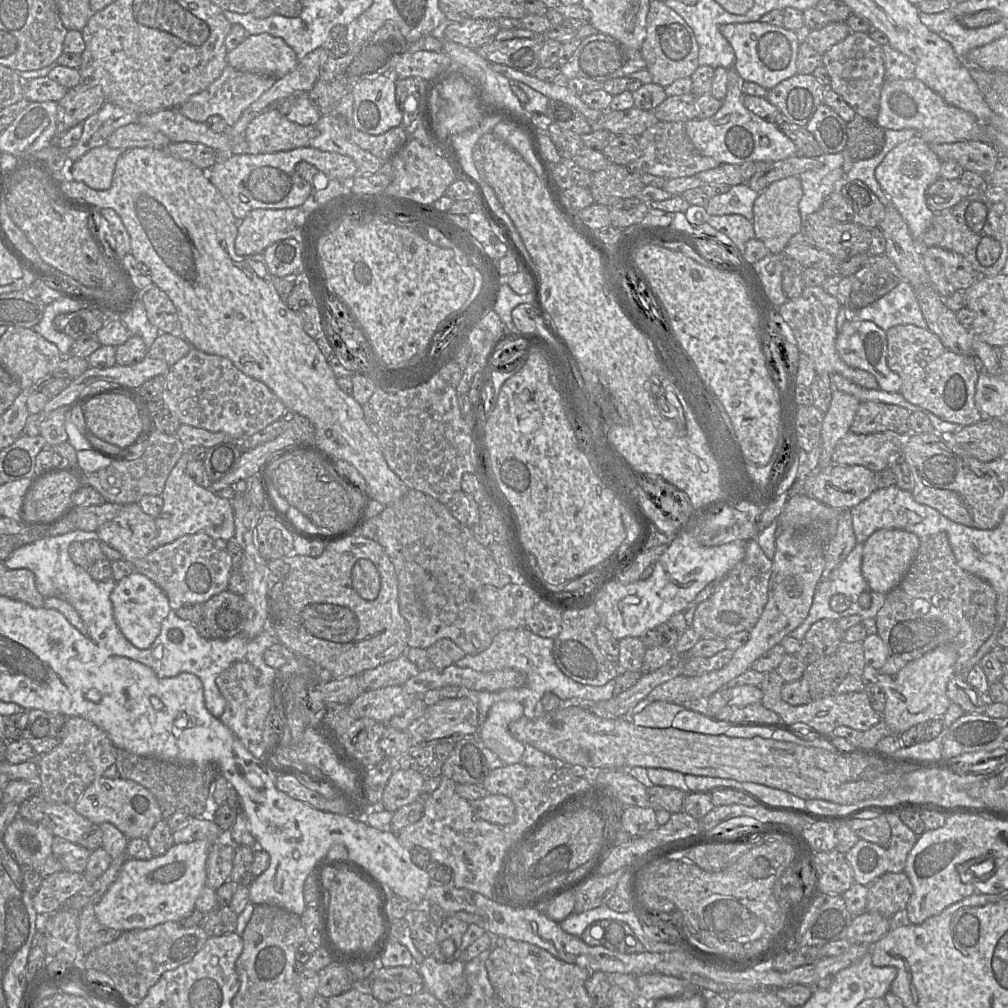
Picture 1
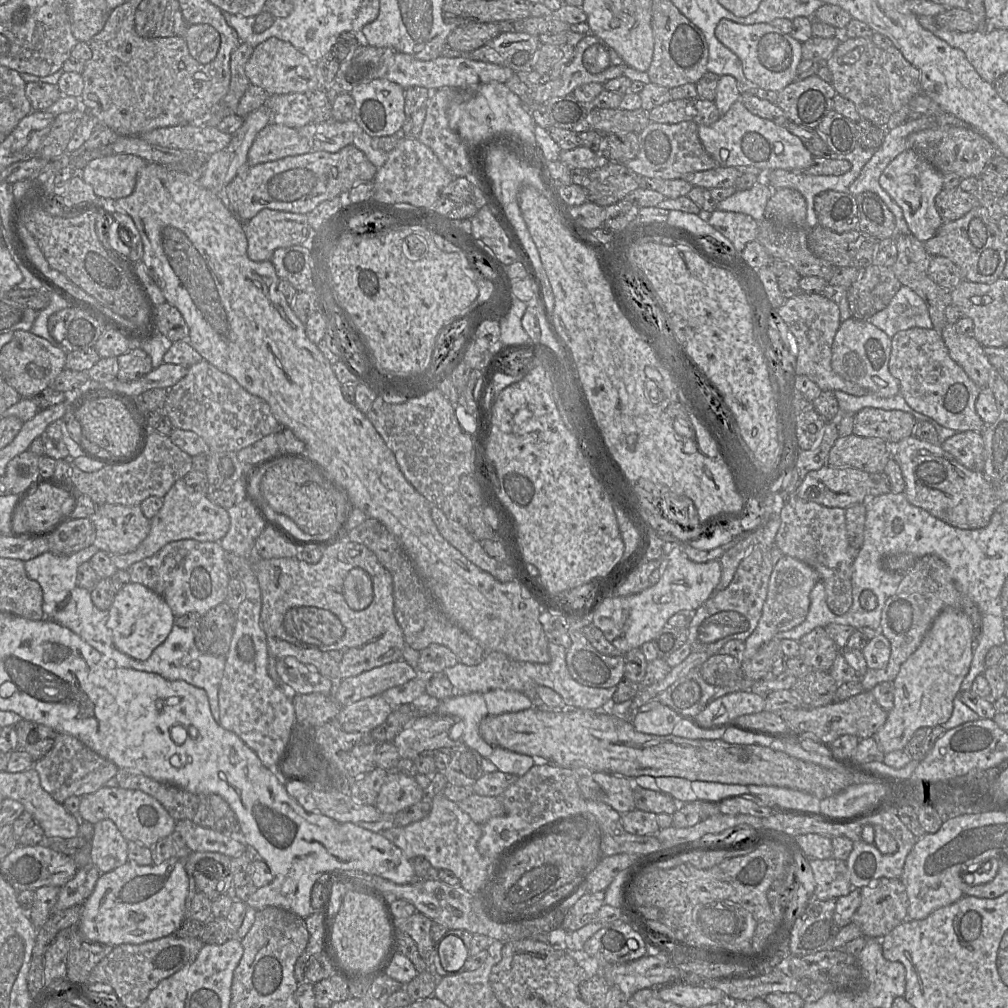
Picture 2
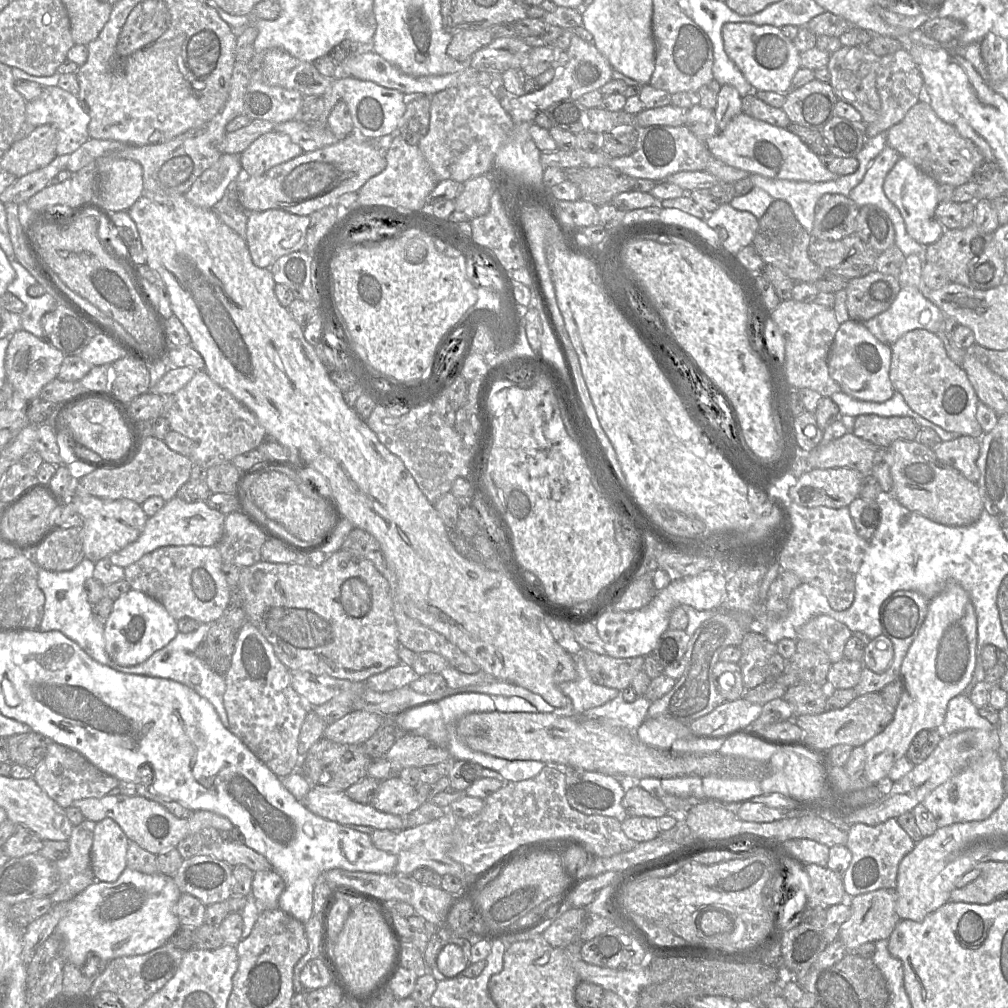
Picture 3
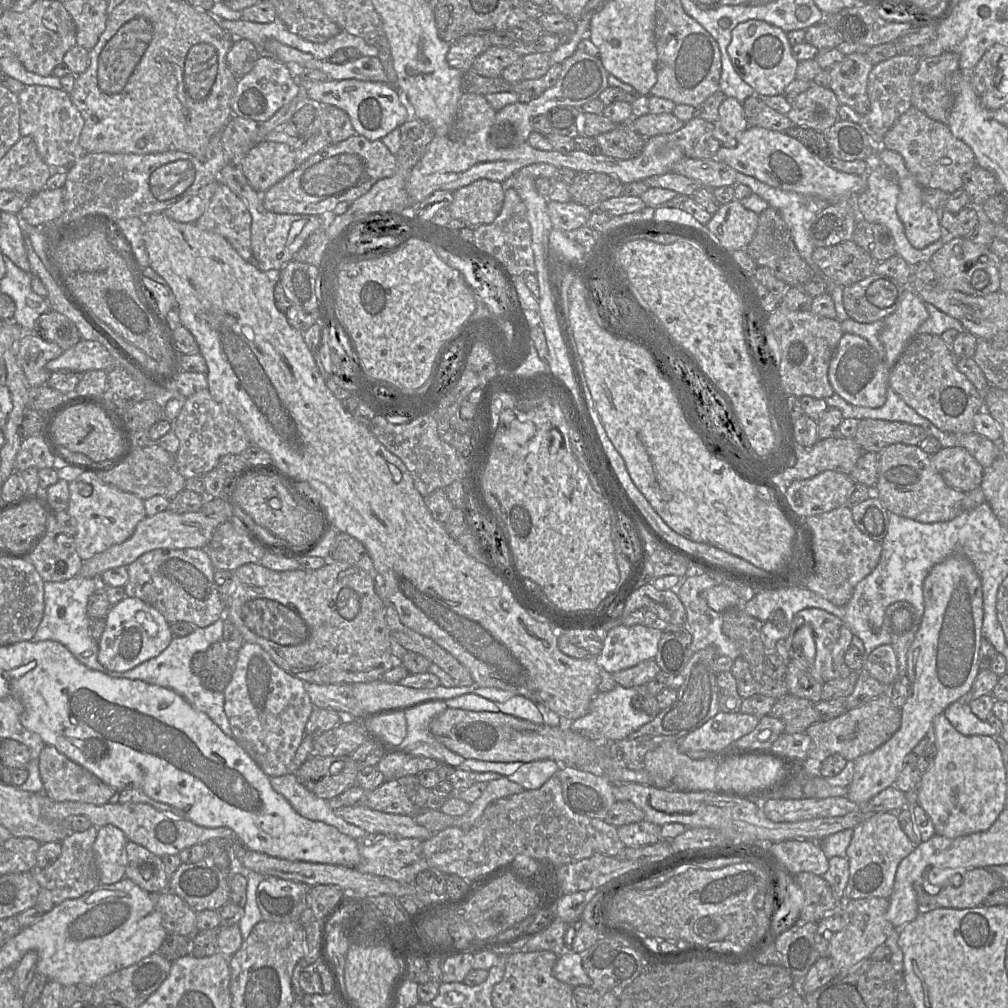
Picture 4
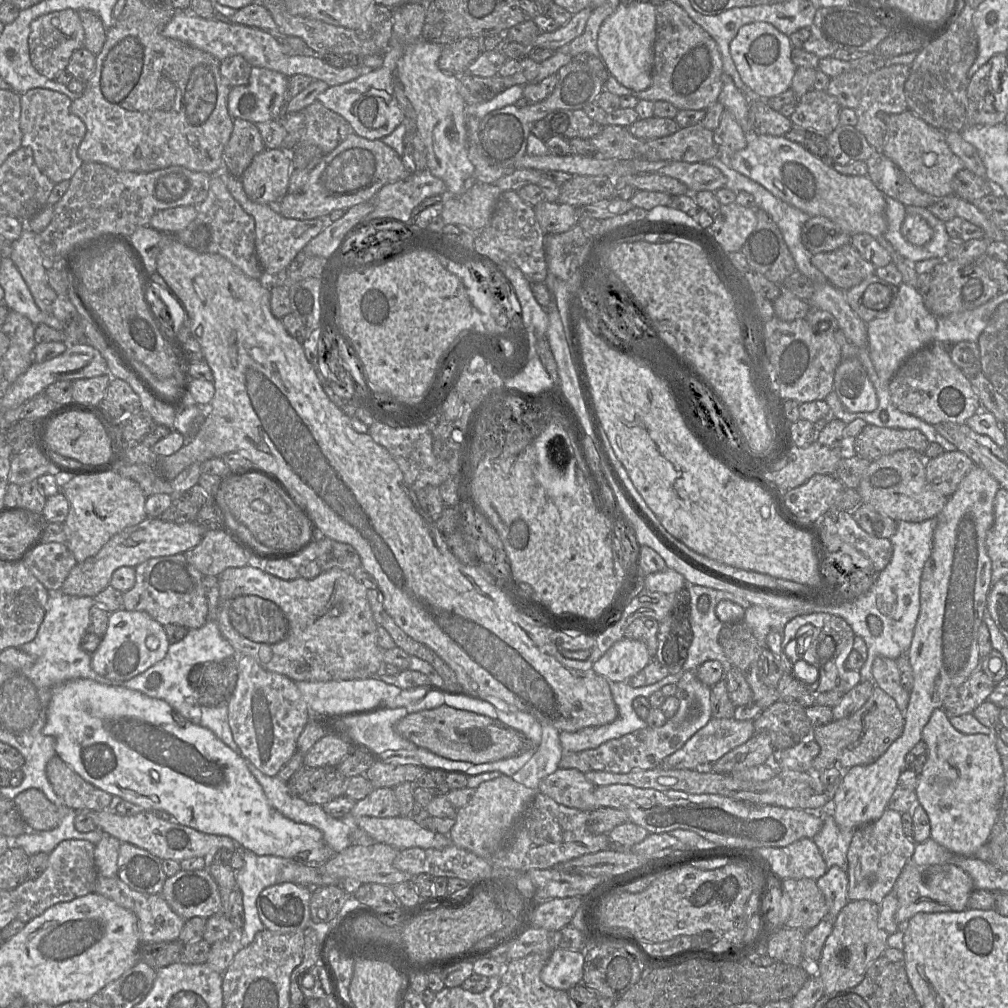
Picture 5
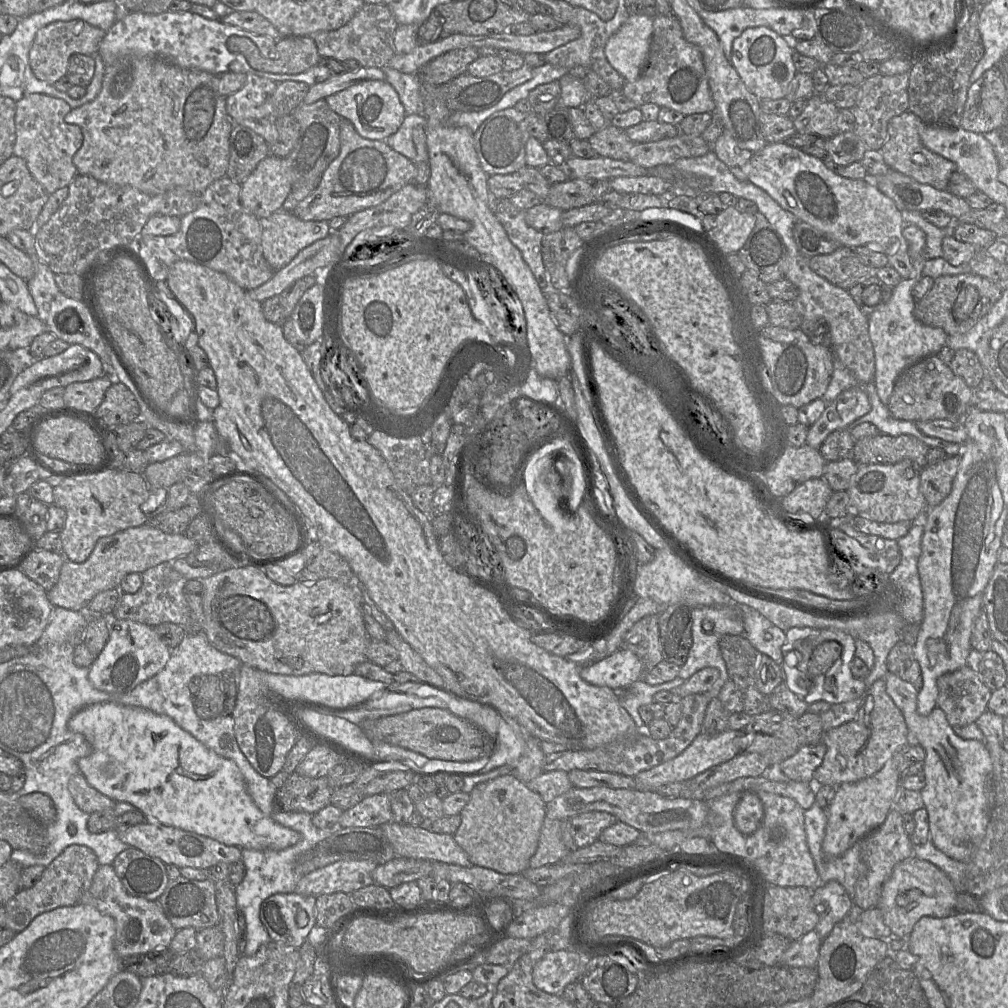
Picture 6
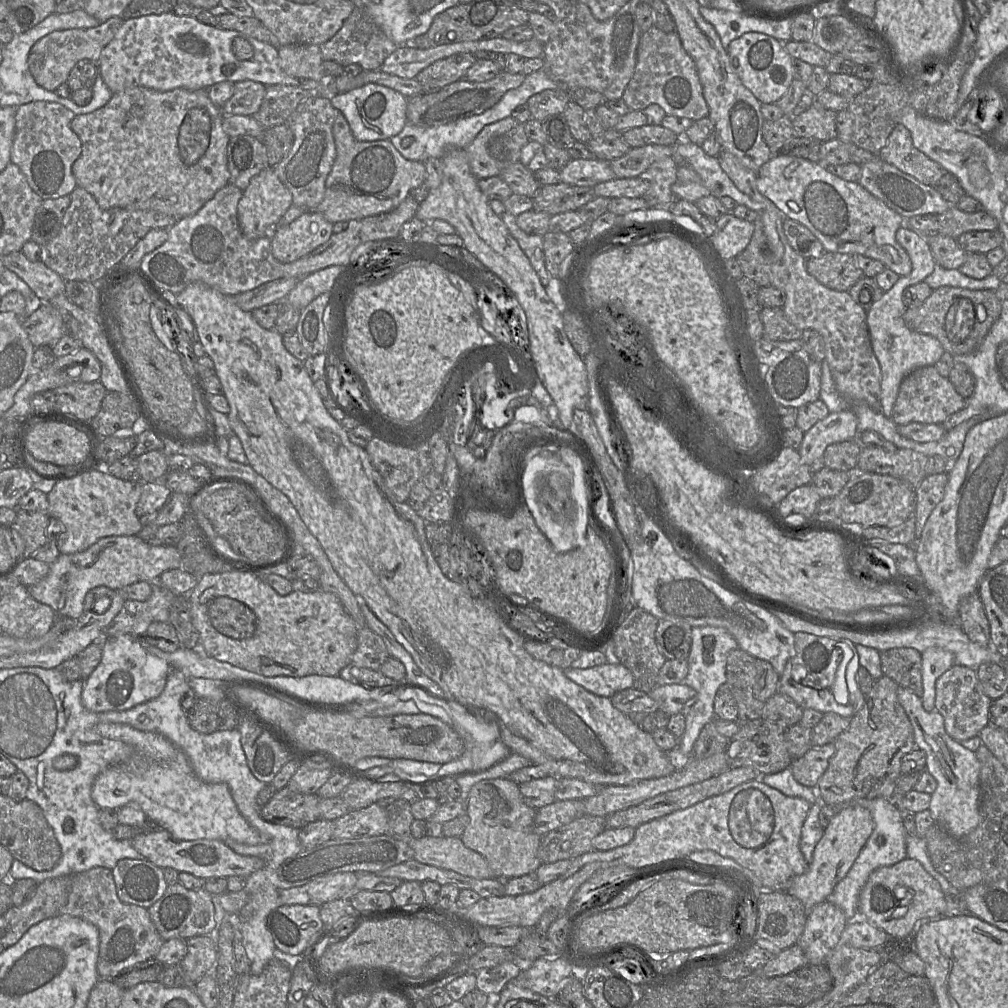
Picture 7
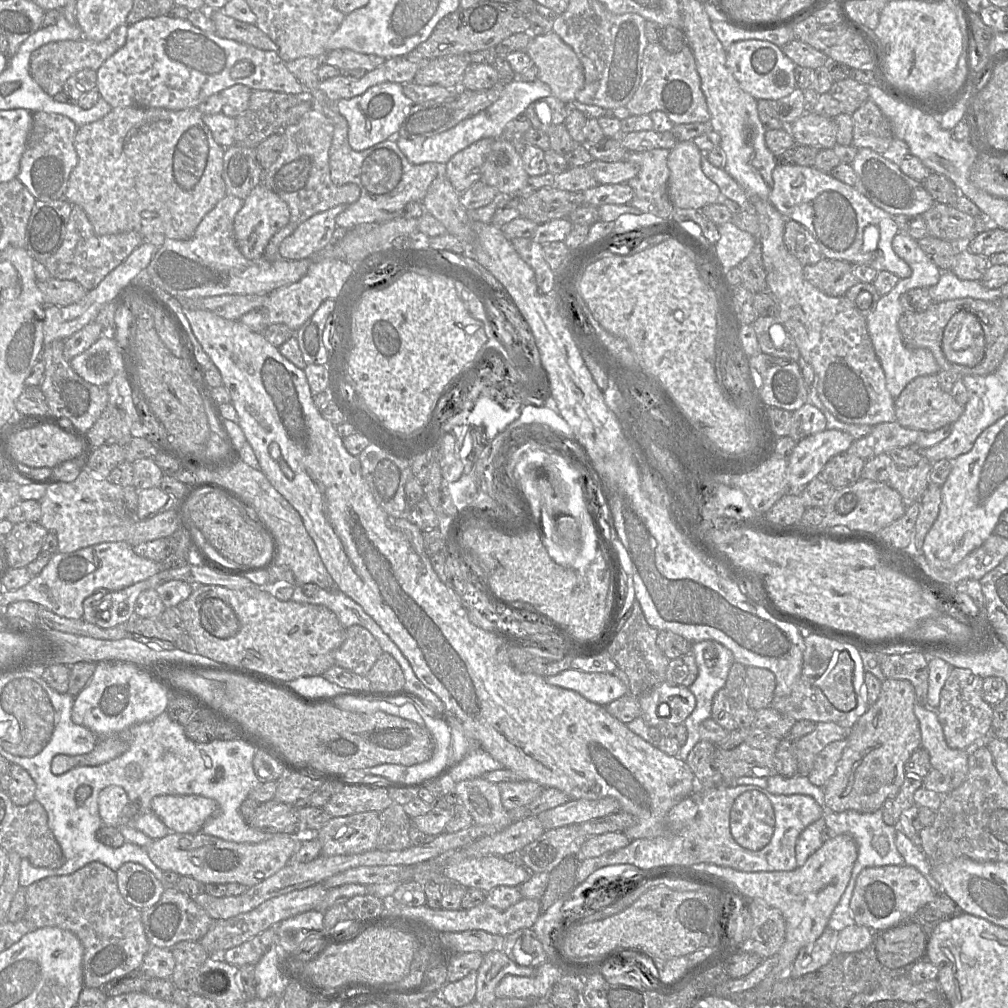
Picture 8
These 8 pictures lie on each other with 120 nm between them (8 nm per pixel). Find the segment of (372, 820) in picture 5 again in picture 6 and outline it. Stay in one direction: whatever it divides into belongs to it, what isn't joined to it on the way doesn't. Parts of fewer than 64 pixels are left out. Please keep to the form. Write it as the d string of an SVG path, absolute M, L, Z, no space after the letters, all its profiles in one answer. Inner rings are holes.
M387 822L380 830L393 847L396 856L433 862L471 866L466 852L453 835L438 834L408 823Z

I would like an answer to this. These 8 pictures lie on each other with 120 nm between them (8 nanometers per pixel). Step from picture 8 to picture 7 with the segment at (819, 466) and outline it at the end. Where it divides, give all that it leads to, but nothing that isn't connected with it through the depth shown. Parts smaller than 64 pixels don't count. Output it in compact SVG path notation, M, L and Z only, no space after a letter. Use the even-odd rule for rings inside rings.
M852 409L829 413L807 432L798 449L803 462L810 467L821 464L826 447L833 443L857 440L857 417Z

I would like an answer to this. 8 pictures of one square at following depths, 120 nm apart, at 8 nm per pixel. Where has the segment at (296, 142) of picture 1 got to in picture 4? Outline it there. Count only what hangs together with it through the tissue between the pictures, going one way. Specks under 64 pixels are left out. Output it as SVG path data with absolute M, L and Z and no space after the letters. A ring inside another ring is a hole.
M262 140L239 164L250 185L263 194L296 168L294 149L288 144Z

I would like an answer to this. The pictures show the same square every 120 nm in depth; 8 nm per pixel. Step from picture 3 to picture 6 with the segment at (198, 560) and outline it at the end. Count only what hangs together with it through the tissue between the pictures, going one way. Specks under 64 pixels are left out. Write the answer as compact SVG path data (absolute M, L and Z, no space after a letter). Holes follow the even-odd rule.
M163 562L141 573L142 586L133 594L121 593L111 619L132 620L151 627L171 622L186 626L189 623L190 608L185 596L187 579L173 568L172 562Z

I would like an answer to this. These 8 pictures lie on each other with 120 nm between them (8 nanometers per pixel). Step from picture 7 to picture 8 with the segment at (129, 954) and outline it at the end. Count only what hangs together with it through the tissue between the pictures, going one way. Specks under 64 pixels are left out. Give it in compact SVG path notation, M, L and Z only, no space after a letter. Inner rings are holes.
M92 862L70 875L51 876L26 888L25 919L35 927L58 927L75 934L82 943L84 987L101 988L116 978L138 971L151 948L142 923L142 912L127 903L118 889L116 872L100 862Z

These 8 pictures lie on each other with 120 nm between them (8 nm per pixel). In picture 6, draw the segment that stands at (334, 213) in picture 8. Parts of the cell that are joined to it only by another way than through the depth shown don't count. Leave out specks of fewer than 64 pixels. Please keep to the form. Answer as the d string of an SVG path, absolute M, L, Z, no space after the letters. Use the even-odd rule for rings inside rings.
M284 209L259 221L263 255L274 270L288 265L302 249L331 231L329 221L304 221Z

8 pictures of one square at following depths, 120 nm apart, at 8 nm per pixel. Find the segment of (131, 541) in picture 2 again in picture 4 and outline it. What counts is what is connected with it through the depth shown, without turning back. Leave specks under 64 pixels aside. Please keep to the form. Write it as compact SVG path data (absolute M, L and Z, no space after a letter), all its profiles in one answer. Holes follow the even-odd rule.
M83 472L69 483L67 512L76 521L75 546L83 561L129 539L137 524L147 517L144 500L103 482L91 472Z

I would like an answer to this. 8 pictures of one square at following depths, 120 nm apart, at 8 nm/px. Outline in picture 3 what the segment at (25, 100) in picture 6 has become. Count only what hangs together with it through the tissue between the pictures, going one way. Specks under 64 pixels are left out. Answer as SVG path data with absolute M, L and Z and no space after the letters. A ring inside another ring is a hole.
M58 86L43 87L43 91L39 98L26 102L25 122L34 127L51 124L56 128L57 156L73 153L90 138L88 133L90 116L81 107L77 96Z

